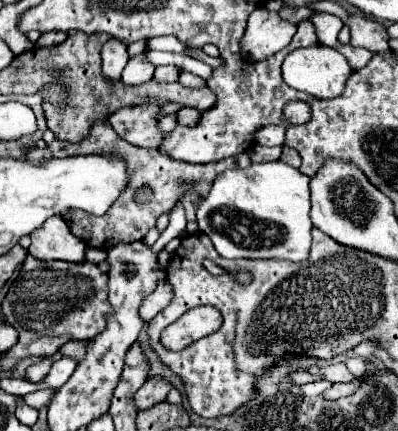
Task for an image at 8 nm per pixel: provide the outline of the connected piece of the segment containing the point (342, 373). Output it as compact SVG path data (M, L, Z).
M342 362L326 364L326 366L310 366L310 368L306 368L306 372L316 376L316 378L330 380L330 382L352 382L350 372L348 372L348 368Z

